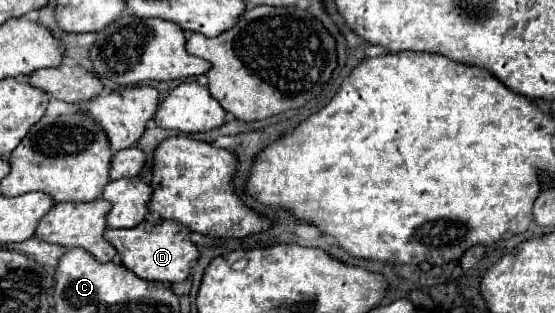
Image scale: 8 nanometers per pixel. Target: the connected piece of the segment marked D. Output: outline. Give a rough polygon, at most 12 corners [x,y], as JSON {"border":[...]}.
{"border":[[165,219],[107,229],[123,267],[185,281],[199,257],[189,229]]}

